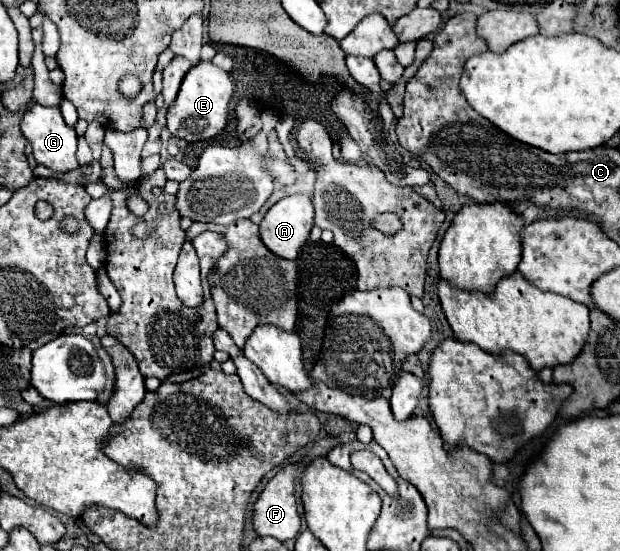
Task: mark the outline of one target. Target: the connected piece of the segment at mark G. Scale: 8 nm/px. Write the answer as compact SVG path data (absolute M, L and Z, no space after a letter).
M35 104L31 110L25 112L23 122L21 122L21 132L31 142L33 156L41 166L51 168L53 172L69 172L69 170L79 168L79 162L75 156L77 154L77 134L73 128L69 128L63 122L59 108L47 108L47 106Z

